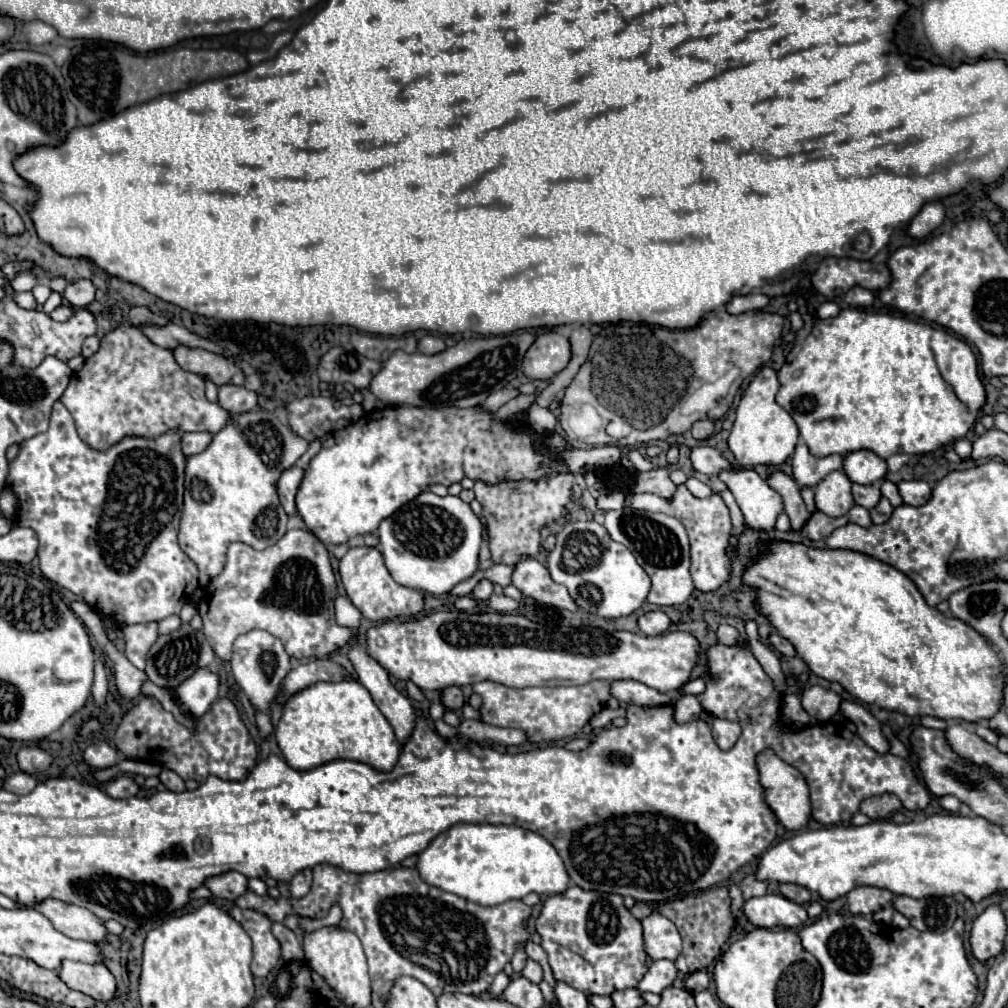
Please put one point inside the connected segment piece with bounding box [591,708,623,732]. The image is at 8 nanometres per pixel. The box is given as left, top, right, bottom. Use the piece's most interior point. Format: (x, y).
(603, 719)

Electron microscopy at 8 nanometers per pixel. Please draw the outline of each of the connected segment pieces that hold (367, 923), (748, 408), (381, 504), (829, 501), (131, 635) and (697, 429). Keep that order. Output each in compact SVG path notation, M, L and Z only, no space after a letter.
M315 866L313 868L313 886L311 892L299 900L295 898L261 898L253 892L247 892L235 902L239 908L251 908L257 912L263 912L273 922L283 922L287 914L295 916L307 916L307 918L325 918L329 908L333 904L341 906L341 922L339 928L345 928L353 932L365 950L367 962L369 962L369 976L373 982L373 994L379 1002L389 1000L389 988L393 982L401 976L413 976L419 982L423 982L435 996L441 996L445 992L459 992L459 994L473 994L481 996L489 990L493 978L503 970L507 962L511 962L515 948L525 946L531 938L529 928L525 926L525 920L531 916L531 906L523 904L521 900L509 900L499 906L479 906L475 902L469 902L465 898L459 898L455 894L443 892L431 884L425 884L415 868L389 868L369 874L353 874L345 872L335 866Z
M769 366L761 368L755 374L755 378L749 382L749 386L745 388L745 392L739 400L737 418L733 422L733 430L729 436L729 448L739 466L747 466L747 468L759 466L759 464L779 466L795 450L799 430L797 430L797 424L793 422L793 418L775 402L777 390L779 390L777 374Z
M395 406L395 408L373 410L373 412L365 414L365 416L361 416L357 422L353 422L353 424L341 428L341 430L335 430L335 432L327 434L321 440L321 450L311 458L309 468L305 470L305 476L303 476L303 480L299 484L299 490L297 490L297 496L295 496L295 504L297 504L297 512L303 518L307 530L313 532L313 536L317 536L317 540L321 540L323 544L343 544L343 542L347 542L353 536L375 532L381 520L385 520L395 510L399 510L403 504L407 504L417 494L421 494L429 484L435 484L437 482L437 484L443 484L443 486L451 486L453 482L461 482L463 476L467 476L471 480L483 480L483 482L489 482L489 484L495 484L499 480L523 480L523 478L537 480L537 478L541 478L541 474L547 474L547 472L565 472L565 470L567 468L563 464L551 462L551 458L541 452L539 442L533 440L525 428L515 428L515 426L505 426L503 422L493 422L491 420L491 412L483 412L479 408L455 408L455 406L447 406L447 408Z
M835 470L819 482L815 488L815 504L817 510L827 516L843 516L853 508L855 500L851 496L851 480L843 470Z
M149 622L149 624L133 624L133 626L125 626L123 628L123 636L125 636L125 656L127 660L139 668L145 669L145 654L149 652L149 648L153 646L153 642L157 640L159 632L157 632L157 622Z
M699 420L699 422L693 424L691 432L693 432L693 438L705 440L707 436L711 436L715 432L715 422L711 422L711 420Z

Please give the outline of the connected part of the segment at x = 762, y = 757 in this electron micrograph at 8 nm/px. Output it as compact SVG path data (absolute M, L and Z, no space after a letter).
M773 750L761 752L757 756L757 766L759 766L759 774L761 774L761 784L767 788L765 800L771 806L771 810L777 814L783 828L797 832L803 826L807 826L807 822L811 818L811 800L809 800L809 786L807 786L803 774L799 770L795 770L793 766L785 764L781 758L777 758L773 754Z

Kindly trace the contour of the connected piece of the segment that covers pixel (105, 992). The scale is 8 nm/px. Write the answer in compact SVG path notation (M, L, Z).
M65 960L59 978L73 990L79 990L95 1000L109 1002L117 992L117 980L103 964L83 964Z

